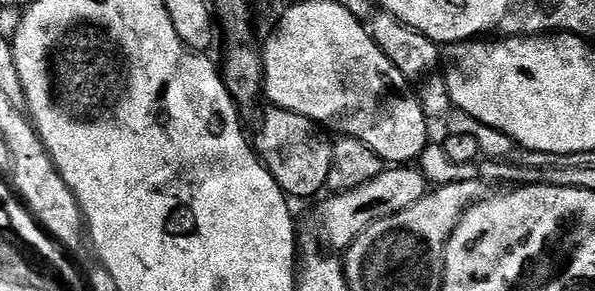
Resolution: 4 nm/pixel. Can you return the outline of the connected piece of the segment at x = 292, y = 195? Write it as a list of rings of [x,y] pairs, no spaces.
[[[277,106],[268,108],[264,119],[260,122],[260,135],[254,138],[254,146],[260,155],[261,162],[268,167],[274,176],[276,183],[282,187],[289,199],[312,198],[321,189],[327,187],[330,176],[330,164],[332,163],[332,142],[329,135],[317,123],[310,121],[306,116],[298,116],[298,112],[283,110]]]

